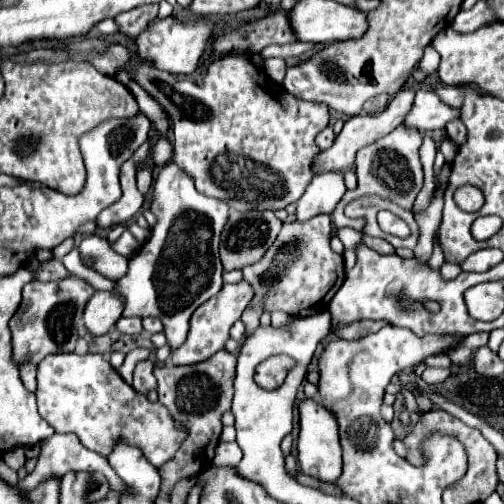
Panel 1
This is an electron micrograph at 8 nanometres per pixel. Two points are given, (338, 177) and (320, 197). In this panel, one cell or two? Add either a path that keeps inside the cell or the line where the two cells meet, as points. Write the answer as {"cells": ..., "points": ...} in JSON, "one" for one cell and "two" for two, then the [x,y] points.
{"cells":"one","points":[[328,187]]}

